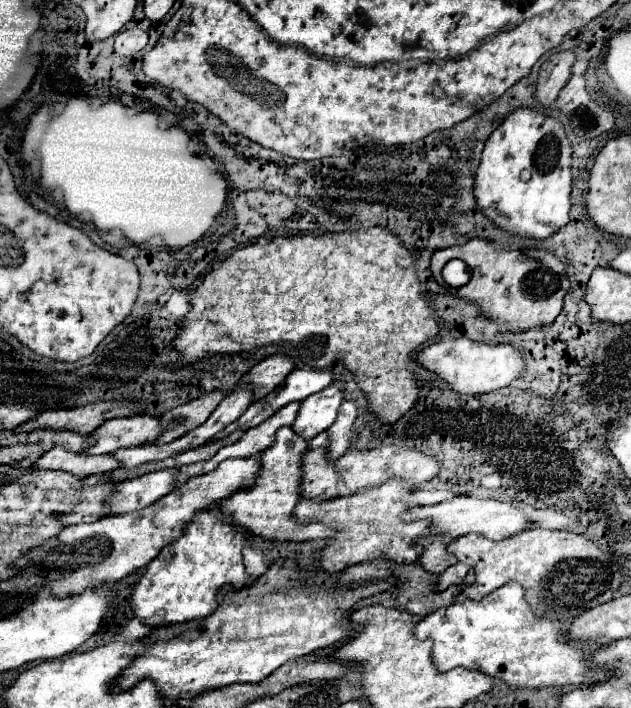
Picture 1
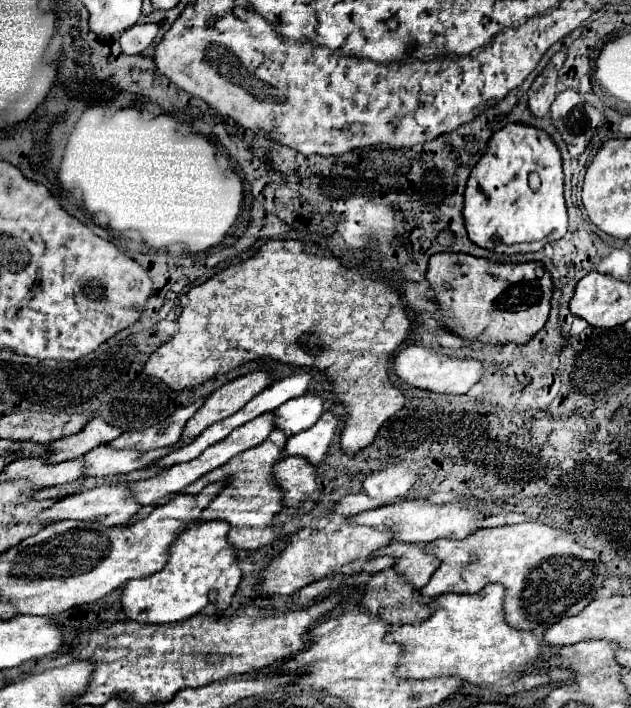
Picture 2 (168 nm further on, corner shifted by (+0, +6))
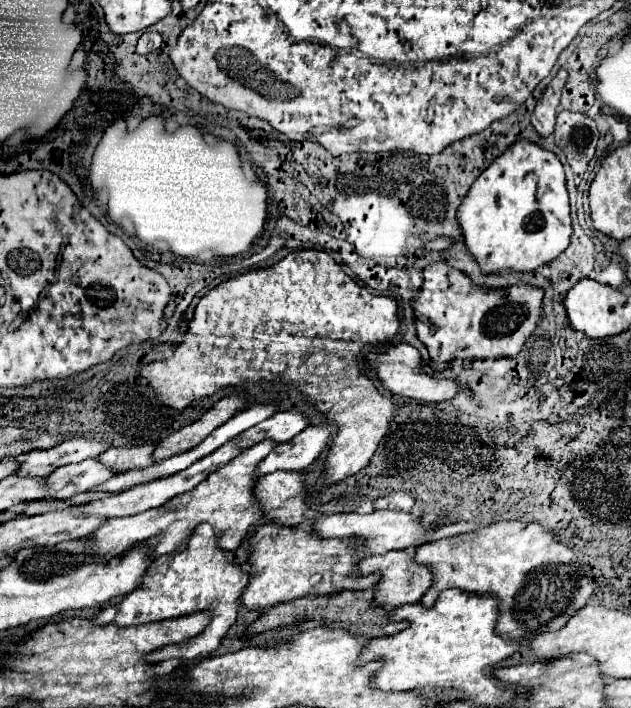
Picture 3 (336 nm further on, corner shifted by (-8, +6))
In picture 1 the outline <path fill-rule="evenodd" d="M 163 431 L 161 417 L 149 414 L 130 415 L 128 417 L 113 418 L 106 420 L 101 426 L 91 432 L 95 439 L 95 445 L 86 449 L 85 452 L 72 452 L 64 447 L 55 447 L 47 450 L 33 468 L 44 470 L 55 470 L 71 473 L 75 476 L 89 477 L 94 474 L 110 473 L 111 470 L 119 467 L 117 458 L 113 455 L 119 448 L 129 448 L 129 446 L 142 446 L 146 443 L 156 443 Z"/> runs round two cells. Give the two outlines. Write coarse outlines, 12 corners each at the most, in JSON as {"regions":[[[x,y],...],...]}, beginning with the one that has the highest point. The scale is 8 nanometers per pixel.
{"regions":[[[149,414],[106,420],[91,432],[85,453],[156,443],[161,417]],[[47,450],[33,468],[89,477],[119,467],[111,454]]]}

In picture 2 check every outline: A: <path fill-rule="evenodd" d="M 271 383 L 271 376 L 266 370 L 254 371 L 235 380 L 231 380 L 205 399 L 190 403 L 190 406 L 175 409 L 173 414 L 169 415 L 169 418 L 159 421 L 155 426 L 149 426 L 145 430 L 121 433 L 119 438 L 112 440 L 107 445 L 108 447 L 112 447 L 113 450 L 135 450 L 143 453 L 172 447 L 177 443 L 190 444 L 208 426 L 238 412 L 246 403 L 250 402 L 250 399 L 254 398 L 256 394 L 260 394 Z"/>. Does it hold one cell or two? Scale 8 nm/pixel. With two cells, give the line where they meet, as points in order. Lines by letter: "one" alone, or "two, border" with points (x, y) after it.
A: two, border (205, 399), (183, 426), (179, 442)

